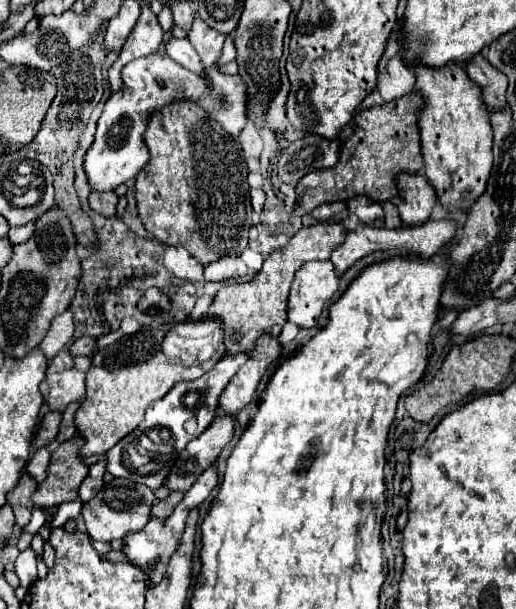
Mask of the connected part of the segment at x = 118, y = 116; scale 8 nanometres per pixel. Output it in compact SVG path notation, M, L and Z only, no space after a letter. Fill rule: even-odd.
M196 16L188 32L188 40L200 54L204 74L194 74L158 52L132 60L122 68L122 90L108 94L104 112L98 120L96 140L86 152L84 160L84 170L88 174L92 190L114 190L116 186L124 184L130 178L136 178L136 174L144 170L144 166L148 164L148 148L144 146L142 132L148 126L148 118L152 118L156 110L162 110L162 106L168 106L168 102L184 102L184 98L188 98L196 106L208 110L208 116L234 138L244 130L248 122L248 94L244 94L244 80L240 76L228 76L216 66L216 60L222 54L224 38L224 34L212 30L200 16Z

